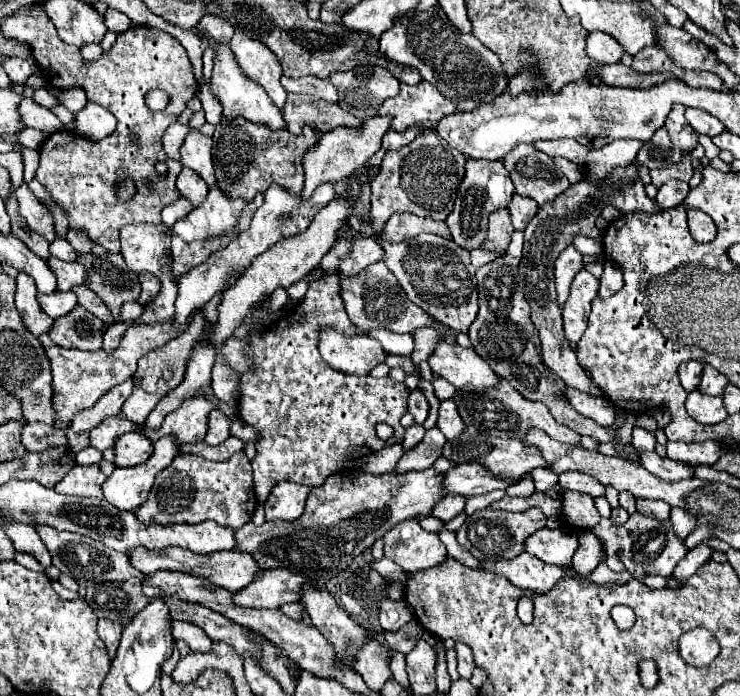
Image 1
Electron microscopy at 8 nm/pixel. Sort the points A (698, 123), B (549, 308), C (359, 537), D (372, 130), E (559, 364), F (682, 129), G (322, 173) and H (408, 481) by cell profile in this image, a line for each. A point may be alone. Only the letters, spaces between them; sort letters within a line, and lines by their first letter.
A
B E
C H
D G
F

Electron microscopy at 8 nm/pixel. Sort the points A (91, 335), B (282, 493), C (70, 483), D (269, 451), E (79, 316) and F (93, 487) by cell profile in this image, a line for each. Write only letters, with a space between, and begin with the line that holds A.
A E
B
C F
D

